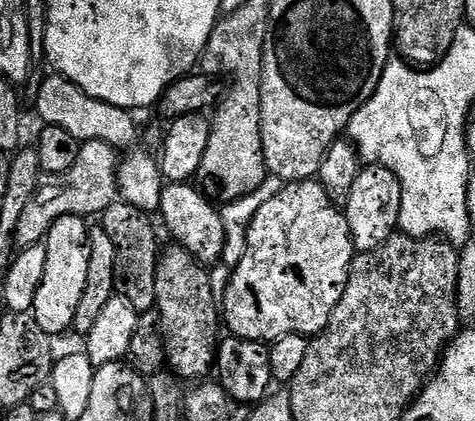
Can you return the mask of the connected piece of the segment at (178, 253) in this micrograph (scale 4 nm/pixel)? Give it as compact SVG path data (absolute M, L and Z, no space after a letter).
M177 245L161 252L156 273L156 315L162 318L160 330L166 340L169 370L183 381L202 381L215 370L218 357L220 303L214 300L214 283L205 266Z

